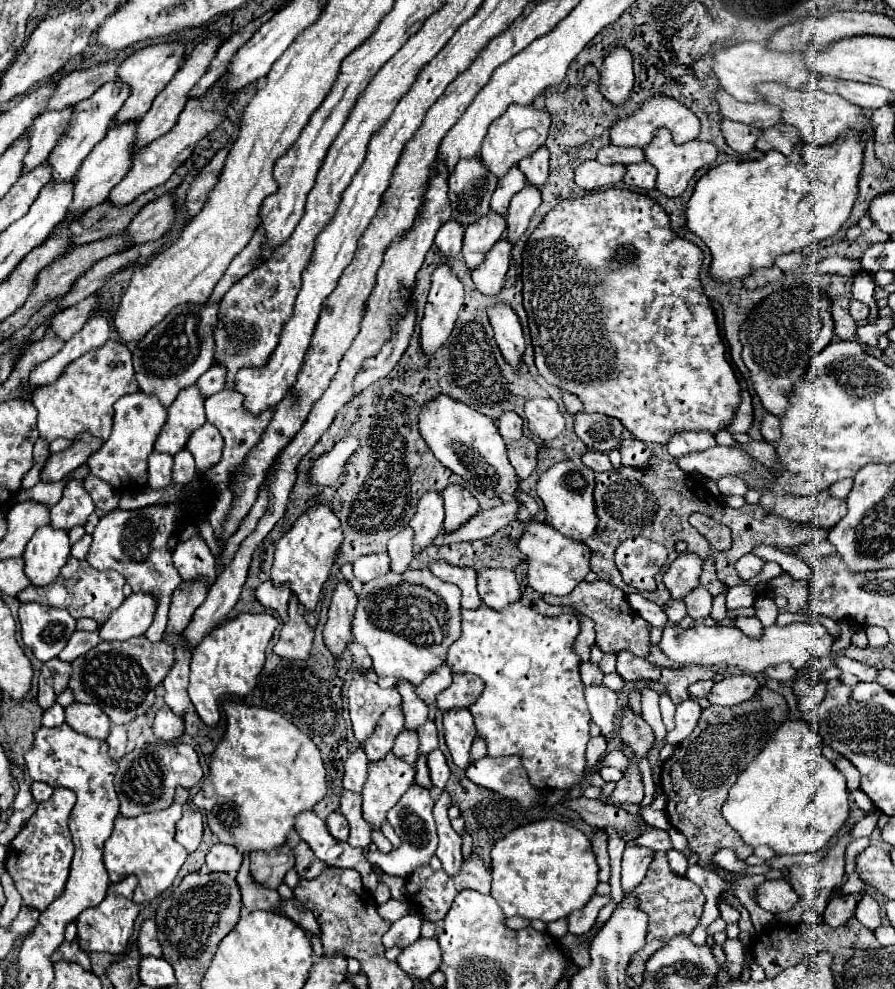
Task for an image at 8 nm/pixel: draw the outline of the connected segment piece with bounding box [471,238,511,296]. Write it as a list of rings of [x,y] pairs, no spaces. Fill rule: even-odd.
[[[507,238],[495,242],[493,250],[485,254],[485,260],[471,274],[473,282],[477,284],[477,290],[495,296],[497,290],[503,288],[505,274],[509,268],[509,254],[511,254],[511,244]]]

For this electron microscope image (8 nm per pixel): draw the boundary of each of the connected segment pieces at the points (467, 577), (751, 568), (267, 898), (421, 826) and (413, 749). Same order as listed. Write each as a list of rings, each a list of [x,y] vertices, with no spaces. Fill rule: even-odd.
[[[435,560],[429,564],[429,570],[441,578],[443,582],[449,582],[449,584],[455,584],[459,586],[461,590],[461,606],[463,608],[477,608],[481,602],[479,594],[477,594],[477,574],[473,568],[469,566],[453,566],[449,562],[443,562],[443,560]]]
[[[747,554],[745,558],[741,558],[741,560],[737,562],[737,572],[739,572],[739,576],[741,576],[743,580],[749,580],[749,578],[753,578],[755,574],[761,572],[763,564],[765,564],[765,560],[761,560],[761,558],[753,556],[753,554]]]
[[[245,854],[243,864],[237,872],[237,882],[241,886],[241,894],[243,894],[243,906],[249,912],[255,910],[267,910],[267,912],[279,912],[279,902],[281,896],[277,894],[277,890],[271,890],[267,886],[259,886],[253,876],[249,874],[249,854]]]
[[[413,784],[401,796],[401,800],[387,812],[387,820],[395,828],[395,832],[399,834],[401,846],[393,848],[389,854],[381,854],[383,860],[377,866],[381,866],[385,874],[395,874],[395,876],[407,878],[417,866],[429,864],[429,860],[437,848],[437,828],[435,828],[435,820],[431,814],[433,804],[435,804],[435,800],[431,796],[431,790],[427,790],[419,784]]]
[[[403,728],[401,734],[397,736],[395,744],[393,744],[393,754],[413,766],[417,756],[419,756],[419,738],[417,738],[417,732]]]

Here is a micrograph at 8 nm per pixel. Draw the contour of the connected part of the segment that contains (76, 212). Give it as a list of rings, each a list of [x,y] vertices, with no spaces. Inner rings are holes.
[[[129,122],[129,126],[113,126],[109,128],[107,136],[103,138],[101,144],[97,144],[89,158],[79,166],[77,174],[73,176],[73,202],[69,204],[69,212],[73,216],[81,216],[87,210],[95,208],[97,204],[103,204],[111,192],[113,186],[117,186],[123,176],[131,168],[131,144],[133,144],[133,134],[135,134],[135,122]]]

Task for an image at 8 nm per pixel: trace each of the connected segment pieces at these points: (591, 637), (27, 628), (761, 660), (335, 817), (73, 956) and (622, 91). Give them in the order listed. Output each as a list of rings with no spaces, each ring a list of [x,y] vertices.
[[[581,616],[581,634],[577,636],[575,650],[581,654],[581,660],[587,662],[591,656],[591,646],[595,642],[595,624],[591,618]]]
[[[37,602],[19,608],[21,638],[41,662],[57,658],[75,632],[75,618],[63,608],[49,608]]]
[[[795,622],[787,626],[769,626],[763,630],[761,638],[749,638],[739,628],[727,628],[727,626],[707,626],[699,624],[693,628],[681,628],[681,626],[667,626],[663,630],[663,638],[659,642],[659,648],[679,664],[699,664],[699,666],[735,666],[743,672],[761,674],[769,666],[777,664],[791,664],[795,670],[809,664],[813,654],[819,654],[821,658],[831,656],[831,634],[821,624],[811,622]]]
[[[333,812],[333,814],[325,820],[325,824],[327,824],[327,830],[329,830],[329,834],[331,834],[333,838],[337,838],[337,840],[341,840],[341,842],[347,842],[347,838],[349,838],[349,826],[347,826],[345,818],[341,818],[341,812]]]
[[[73,940],[73,942],[63,942],[63,944],[53,952],[51,960],[53,960],[53,962],[71,960],[71,962],[77,962],[77,964],[79,964],[81,968],[85,968],[85,970],[91,968],[89,956],[87,956],[87,952],[83,952],[83,950],[79,948],[79,942],[77,942],[77,940]]]
[[[615,46],[601,62],[599,92],[613,104],[629,98],[633,88],[633,56],[625,46]]]

